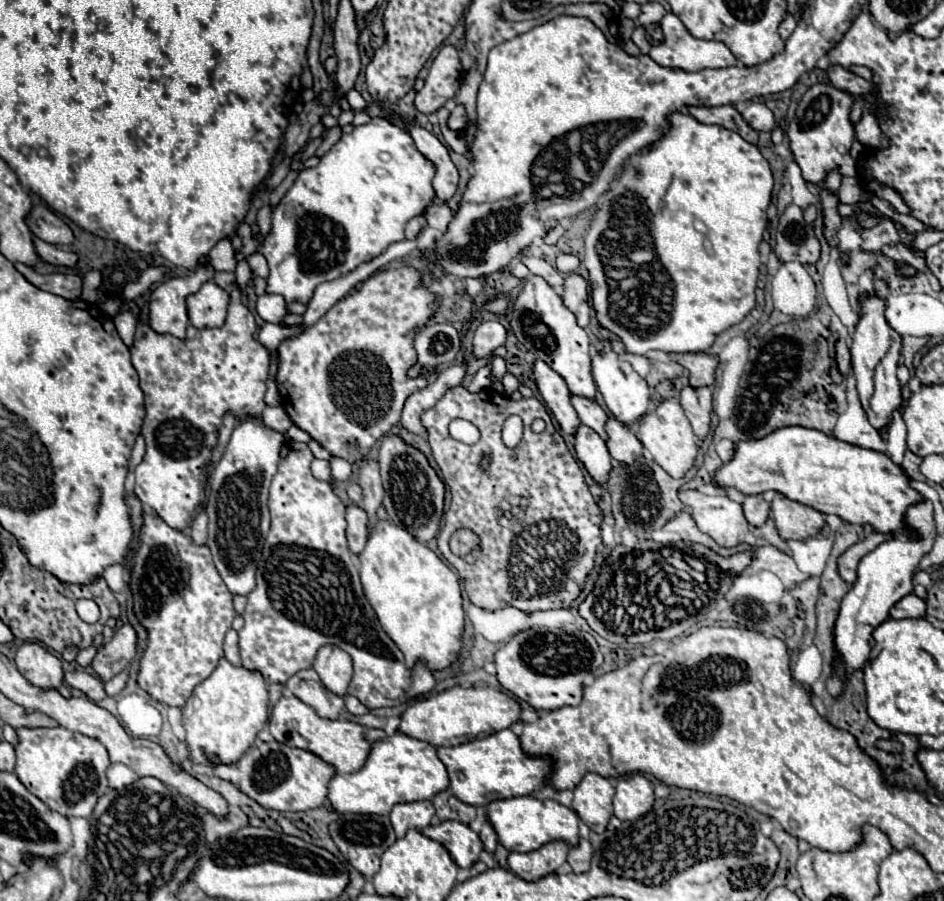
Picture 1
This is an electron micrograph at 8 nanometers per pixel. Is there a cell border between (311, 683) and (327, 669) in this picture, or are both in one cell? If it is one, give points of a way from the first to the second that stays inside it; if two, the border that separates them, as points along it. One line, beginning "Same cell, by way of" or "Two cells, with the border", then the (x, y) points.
Two cells, with the border (312, 667), (319, 674), (321, 682), (331, 692), (344, 697)

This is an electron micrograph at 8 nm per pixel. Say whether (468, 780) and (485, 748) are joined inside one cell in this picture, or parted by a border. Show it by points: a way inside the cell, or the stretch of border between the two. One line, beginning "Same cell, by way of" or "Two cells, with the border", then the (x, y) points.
Same cell, by way of (472, 770), (476, 745)

